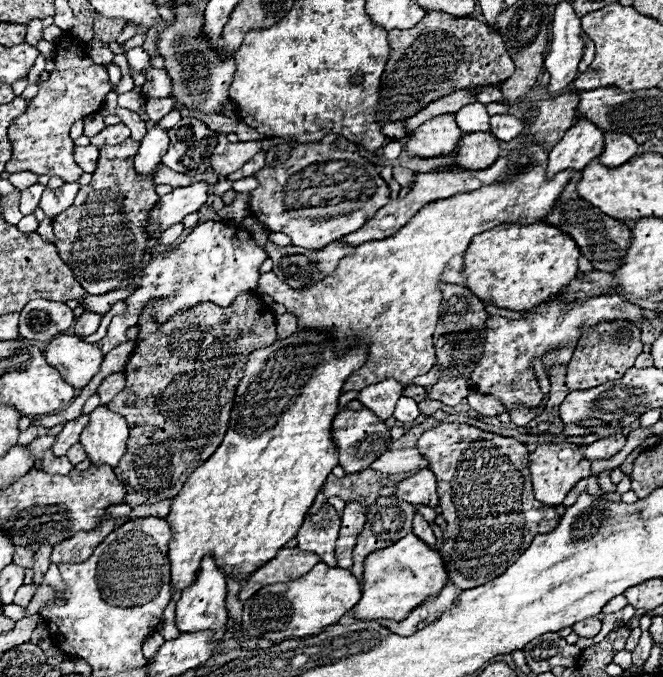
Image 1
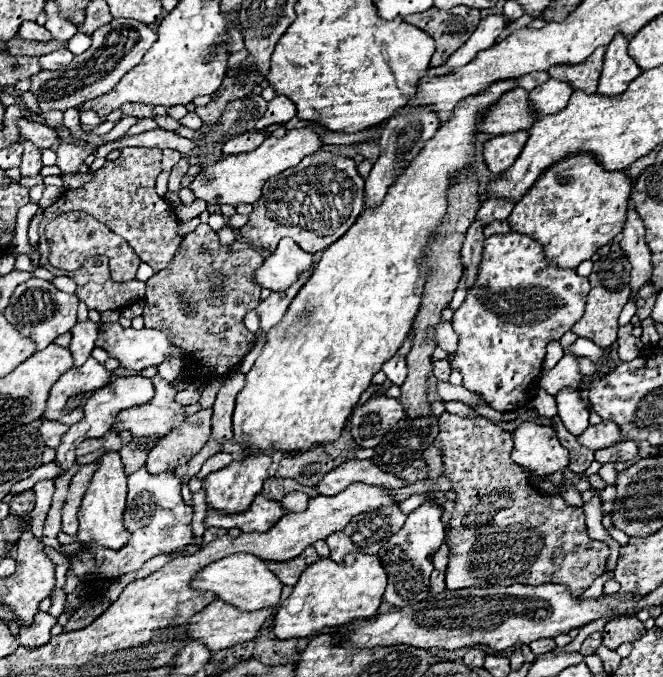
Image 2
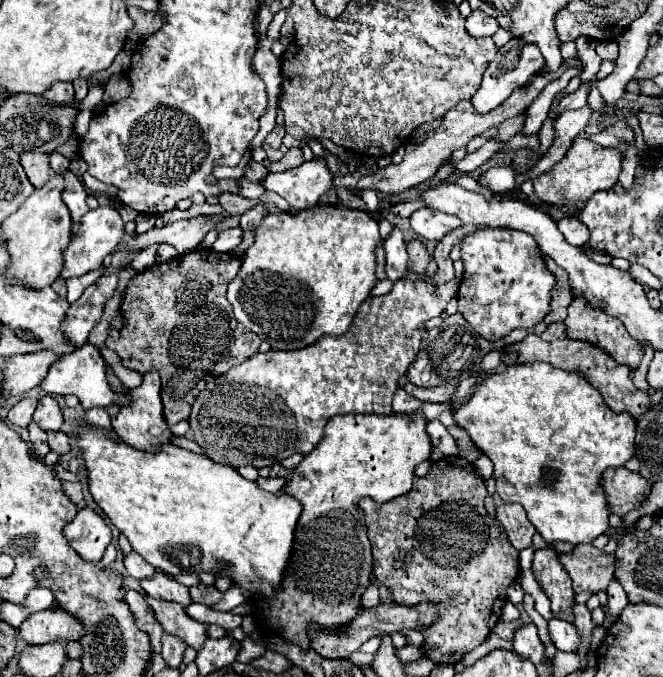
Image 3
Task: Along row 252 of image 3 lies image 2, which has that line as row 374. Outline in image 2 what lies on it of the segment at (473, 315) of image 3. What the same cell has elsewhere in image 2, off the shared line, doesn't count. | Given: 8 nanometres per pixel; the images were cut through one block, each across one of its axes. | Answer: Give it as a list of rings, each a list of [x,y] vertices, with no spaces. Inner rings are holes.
[[[508,232],[484,240],[478,278],[464,304],[454,312],[452,320],[454,332],[460,338],[452,366],[462,372],[462,386],[472,392],[480,392],[484,402],[500,412],[514,412],[526,406],[536,394],[548,344],[560,340],[562,334],[582,318],[588,290],[588,278],[580,278],[576,270],[560,270],[550,266],[544,258],[542,246],[528,236]]]

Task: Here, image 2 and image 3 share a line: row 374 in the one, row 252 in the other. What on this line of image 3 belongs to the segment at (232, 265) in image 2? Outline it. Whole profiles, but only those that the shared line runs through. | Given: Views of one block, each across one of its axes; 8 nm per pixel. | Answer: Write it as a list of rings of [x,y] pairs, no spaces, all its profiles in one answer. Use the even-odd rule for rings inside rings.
[[[194,250],[170,262],[154,264],[138,272],[124,294],[120,314],[124,328],[106,346],[114,350],[126,368],[140,374],[160,370],[164,420],[178,424],[188,418],[192,402],[208,380],[218,378],[258,352],[260,338],[240,326],[226,298],[228,282],[238,274],[240,258],[214,250]]]

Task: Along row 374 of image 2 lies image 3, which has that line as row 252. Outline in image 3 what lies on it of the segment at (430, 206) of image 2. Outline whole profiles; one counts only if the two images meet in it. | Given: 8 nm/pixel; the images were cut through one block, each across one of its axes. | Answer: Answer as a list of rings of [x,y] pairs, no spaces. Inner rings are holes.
[[[314,206],[296,216],[268,214],[258,228],[254,228],[254,244],[242,258],[240,272],[228,286],[228,300],[234,318],[250,332],[266,340],[274,350],[296,350],[310,346],[320,336],[342,336],[348,332],[360,302],[376,286],[376,256],[374,250],[380,242],[378,222],[360,210]]]

